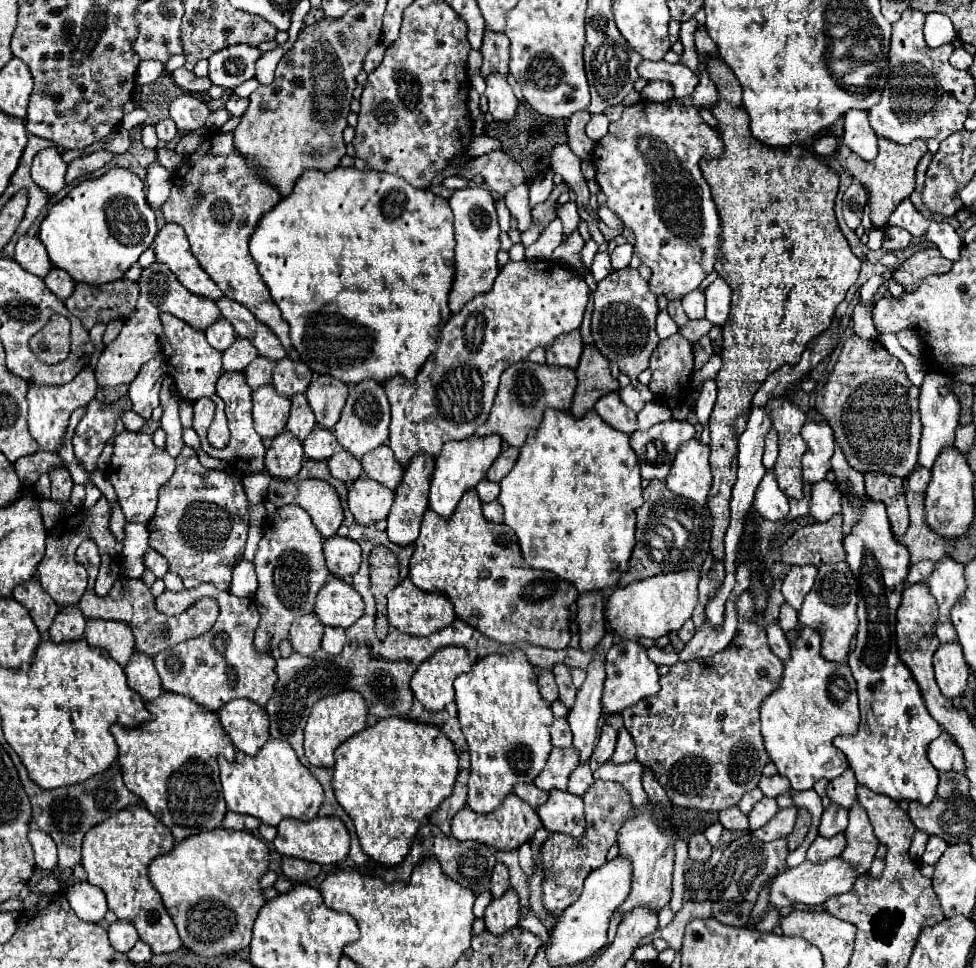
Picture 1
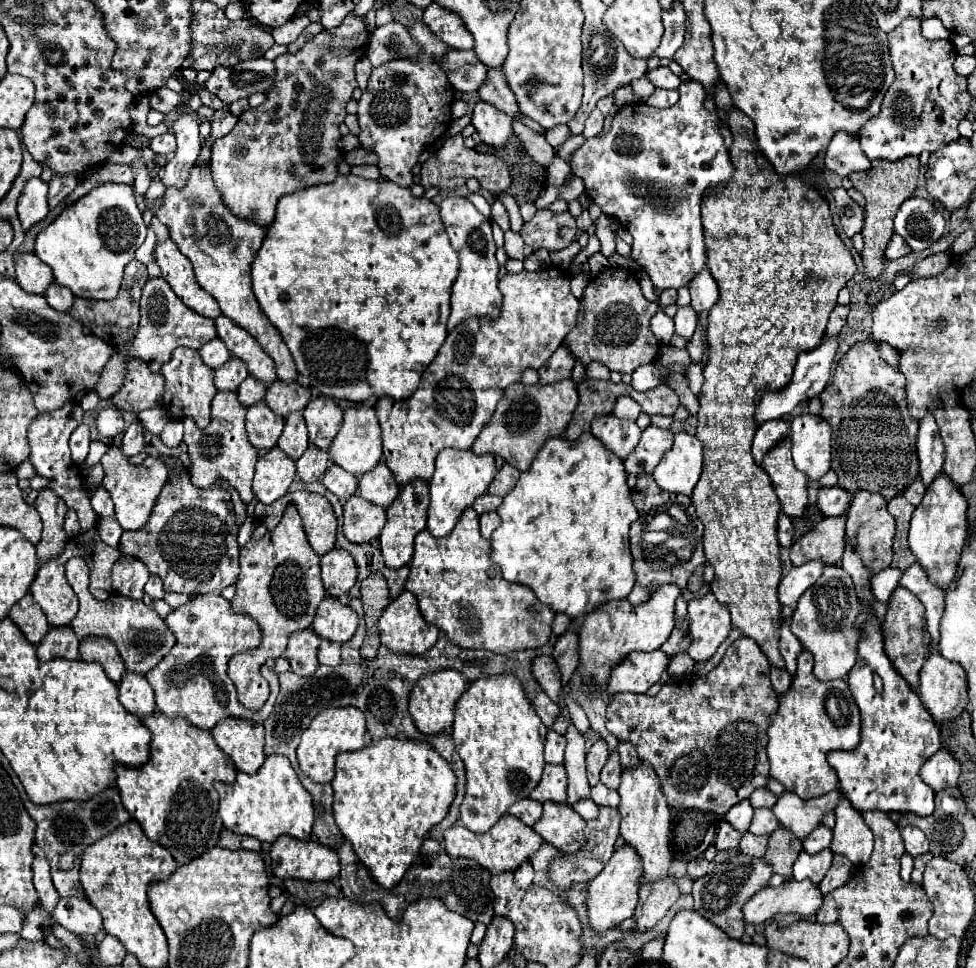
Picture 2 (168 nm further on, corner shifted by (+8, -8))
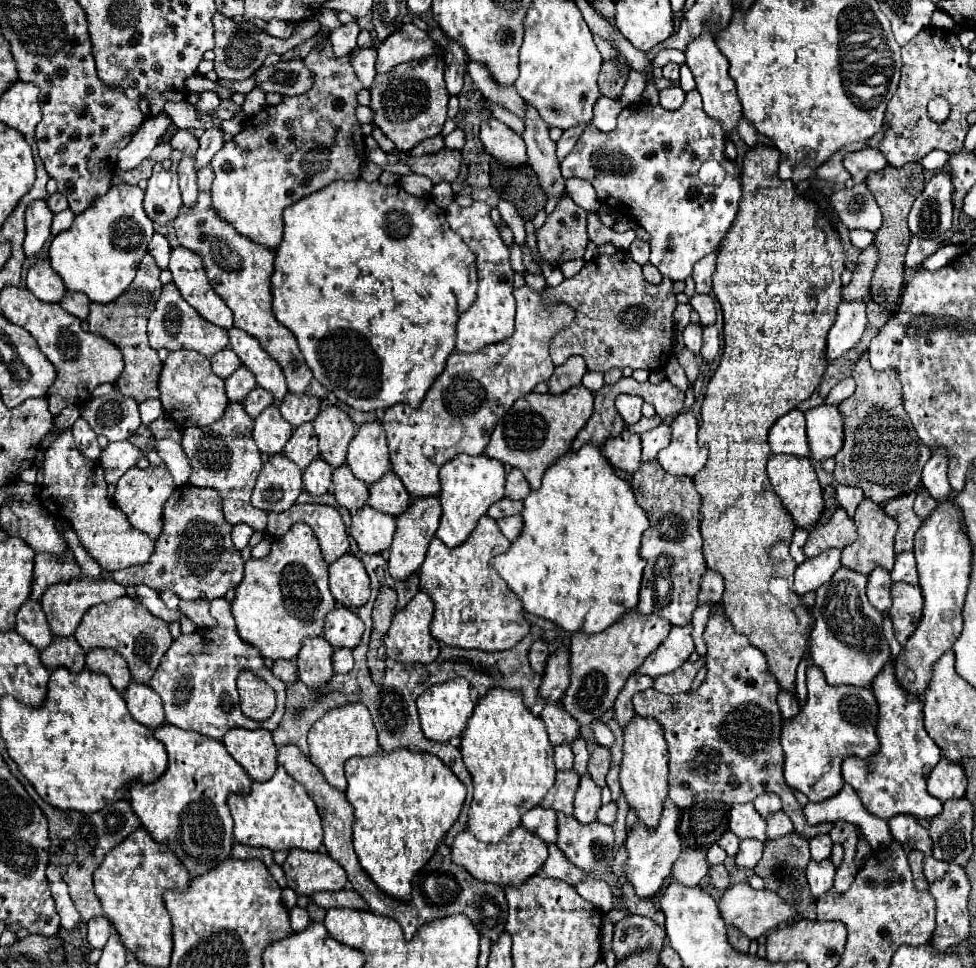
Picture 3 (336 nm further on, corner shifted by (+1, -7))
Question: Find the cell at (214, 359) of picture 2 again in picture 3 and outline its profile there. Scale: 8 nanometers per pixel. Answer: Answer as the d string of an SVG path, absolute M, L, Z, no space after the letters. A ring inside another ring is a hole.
M230 347L216 353L210 361L212 361L212 371L222 379L228 379L240 367L240 359L234 355L234 351Z

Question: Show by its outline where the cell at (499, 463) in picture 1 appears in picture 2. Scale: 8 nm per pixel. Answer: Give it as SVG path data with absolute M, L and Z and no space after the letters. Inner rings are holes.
M503 464L503 468L495 474L493 482L489 484L487 492L489 494L495 494L495 496L505 496L519 480L519 470L511 464Z

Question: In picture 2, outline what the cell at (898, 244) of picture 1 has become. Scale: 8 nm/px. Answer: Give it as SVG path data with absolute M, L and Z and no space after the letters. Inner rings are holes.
M893 234L887 248L885 248L885 258L887 260L897 260L897 258L909 254L909 252L911 252L911 248L907 246L907 242L899 234Z

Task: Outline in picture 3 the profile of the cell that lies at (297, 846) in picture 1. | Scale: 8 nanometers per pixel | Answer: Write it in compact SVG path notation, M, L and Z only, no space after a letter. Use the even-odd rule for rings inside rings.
M290 851L282 865L288 887L298 895L314 895L318 891L342 891L346 887L346 871L324 853Z

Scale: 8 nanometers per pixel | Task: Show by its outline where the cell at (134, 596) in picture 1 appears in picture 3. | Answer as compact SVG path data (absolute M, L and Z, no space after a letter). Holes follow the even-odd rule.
M120 597L110 603L98 603L90 607L80 623L80 627L74 633L76 641L84 651L90 649L114 649L118 651L132 673L132 679L138 683L146 683L152 679L156 667L160 665L160 659L172 645L172 635L168 631L168 623L154 617L140 601L130 597Z

